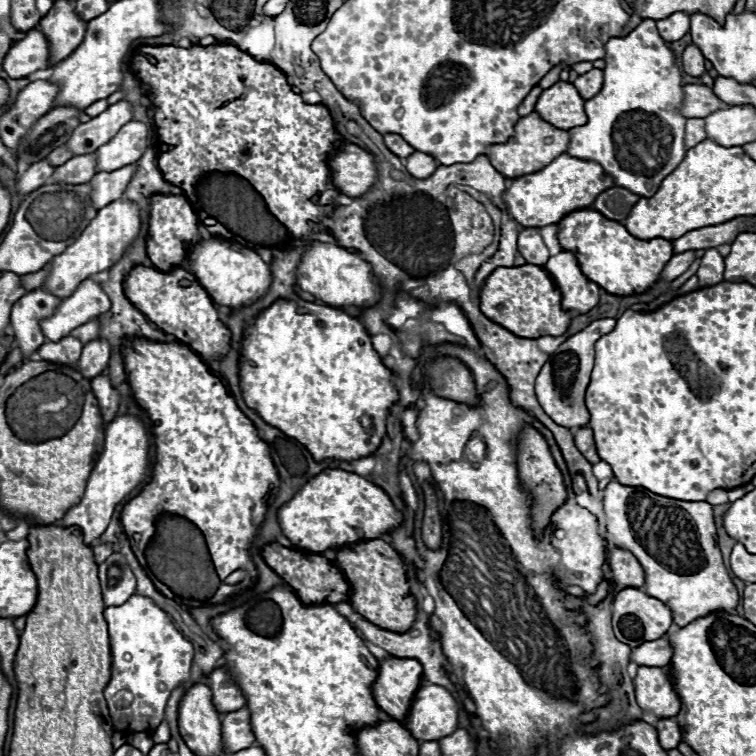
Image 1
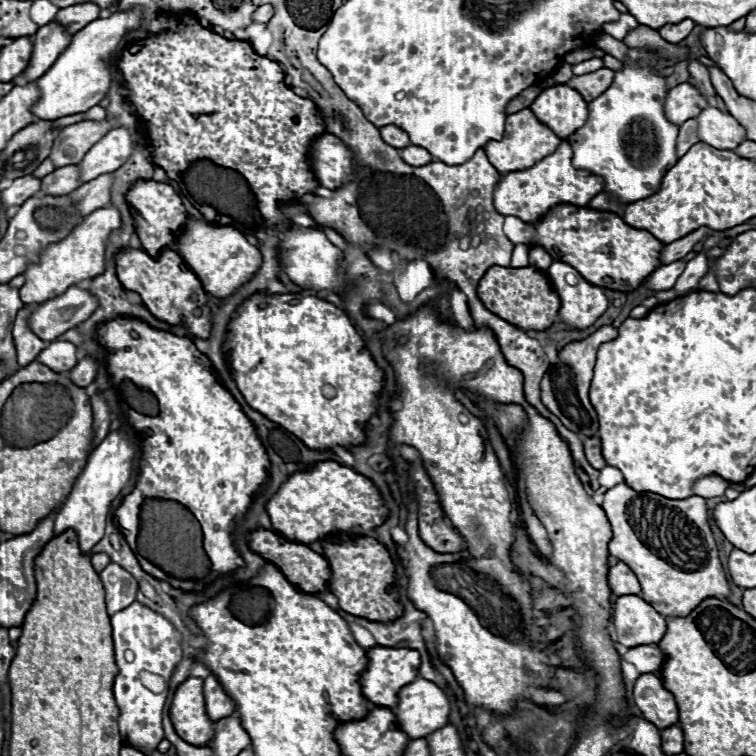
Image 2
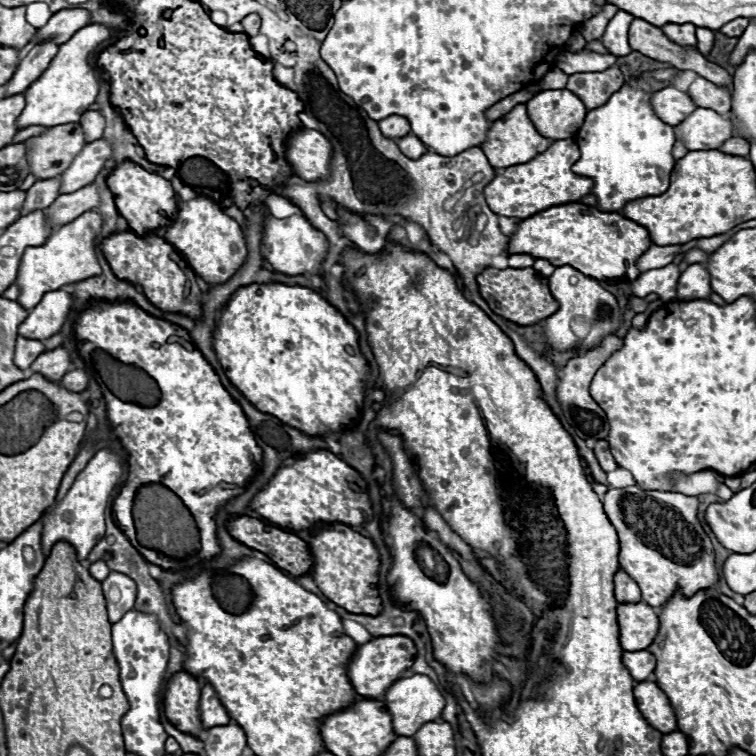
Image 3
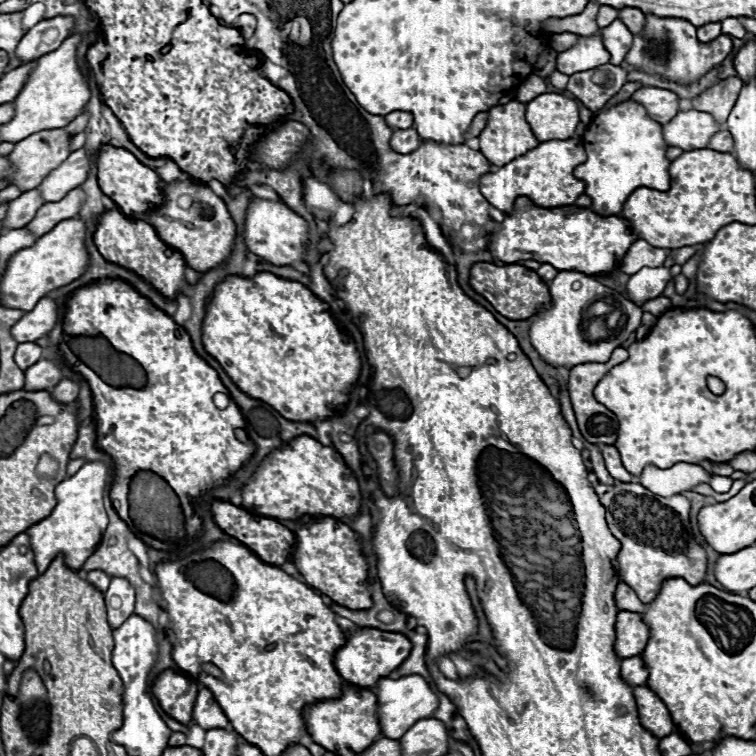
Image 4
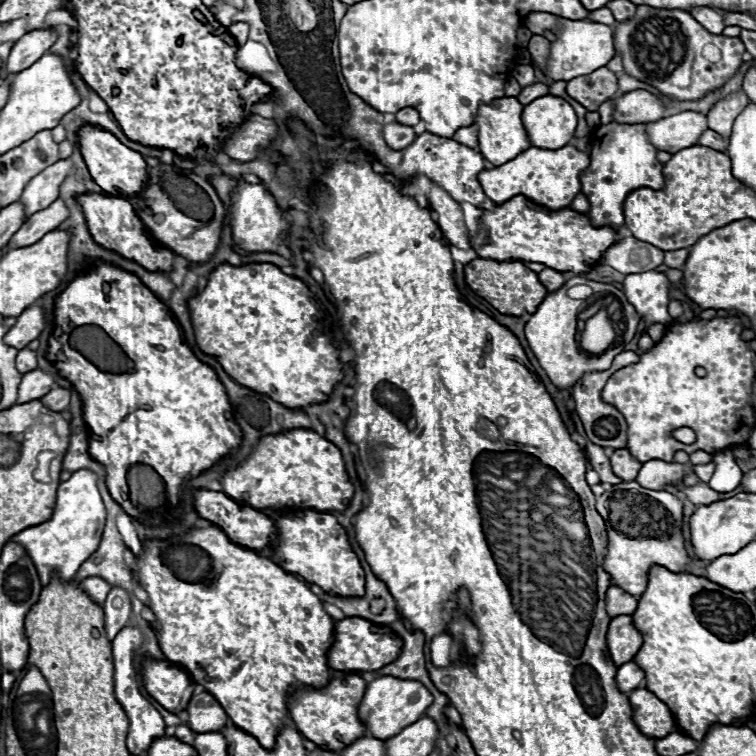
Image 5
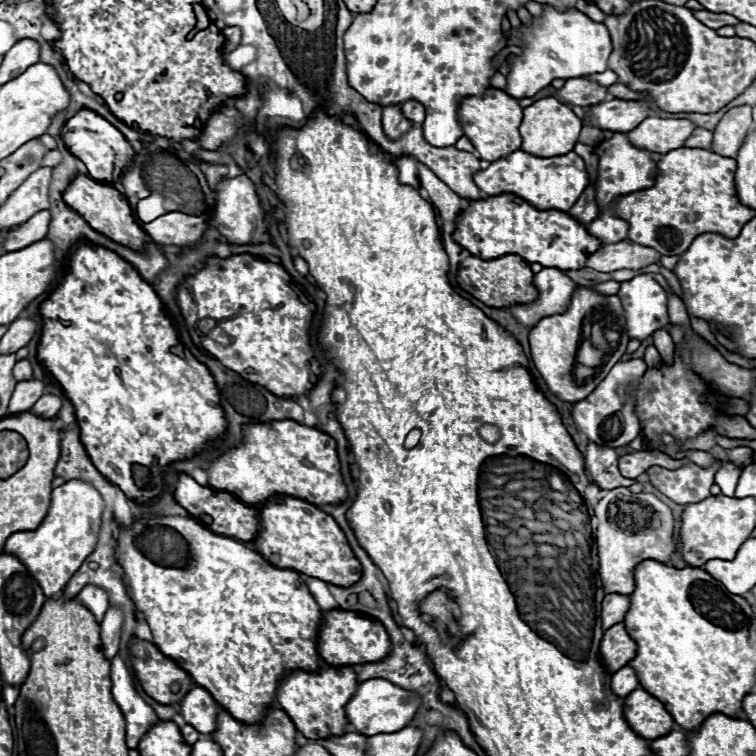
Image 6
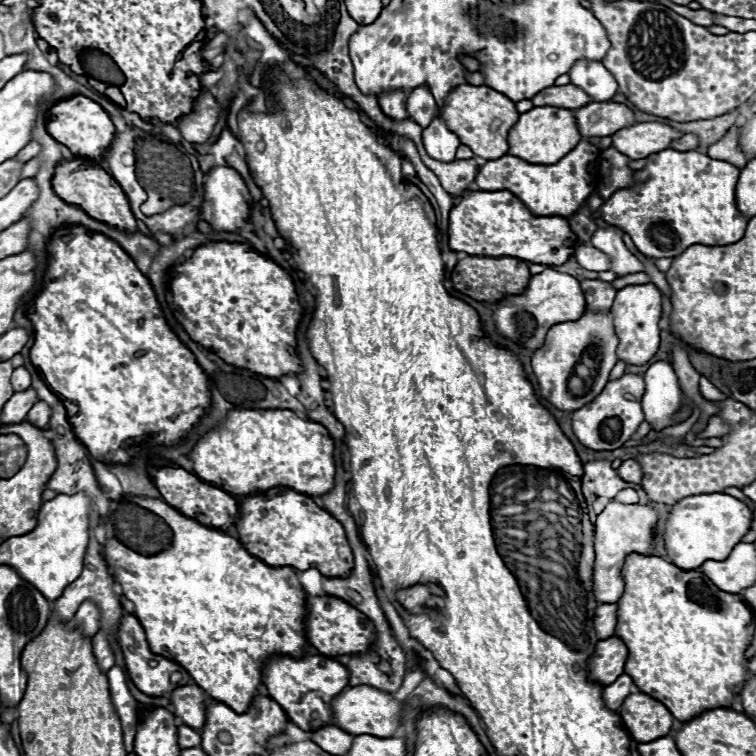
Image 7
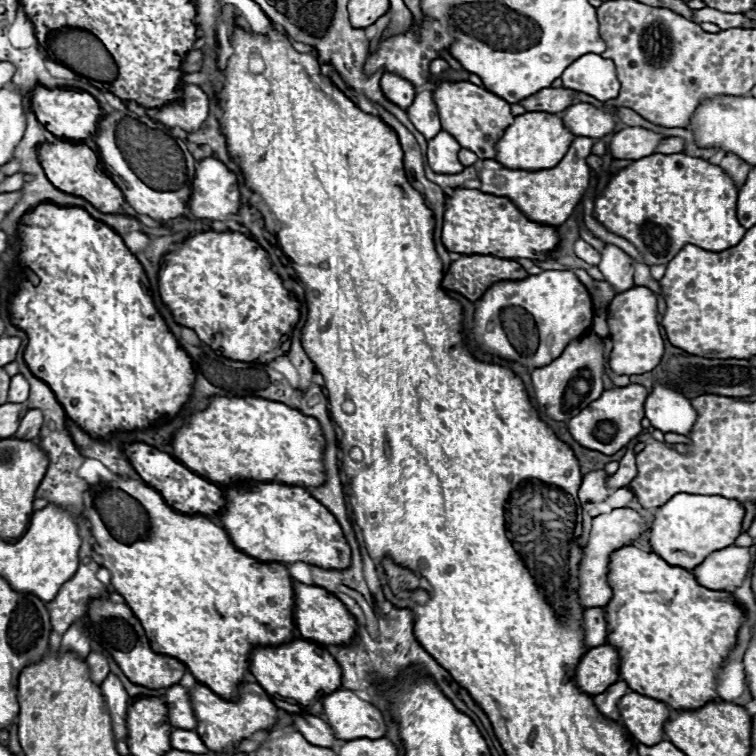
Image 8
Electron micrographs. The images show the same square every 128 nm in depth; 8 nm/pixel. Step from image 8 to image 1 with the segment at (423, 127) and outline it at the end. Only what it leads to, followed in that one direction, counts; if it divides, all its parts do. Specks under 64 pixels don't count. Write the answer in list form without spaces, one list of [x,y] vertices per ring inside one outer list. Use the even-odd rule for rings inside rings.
[[[386,134],[384,136],[384,142],[386,142],[386,146],[390,148],[390,152],[394,152],[398,158],[408,158],[408,156],[412,156],[416,150],[408,144],[408,142],[404,142],[400,136],[396,136],[396,134]]]

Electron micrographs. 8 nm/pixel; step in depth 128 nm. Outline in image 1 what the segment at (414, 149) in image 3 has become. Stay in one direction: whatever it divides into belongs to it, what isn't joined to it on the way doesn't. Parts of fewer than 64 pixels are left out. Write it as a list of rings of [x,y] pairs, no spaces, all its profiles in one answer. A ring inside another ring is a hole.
[[[414,152],[404,164],[406,164],[408,172],[410,172],[414,178],[428,178],[428,176],[432,176],[434,170],[438,168],[438,162],[436,162],[432,156],[424,154],[424,152]]]

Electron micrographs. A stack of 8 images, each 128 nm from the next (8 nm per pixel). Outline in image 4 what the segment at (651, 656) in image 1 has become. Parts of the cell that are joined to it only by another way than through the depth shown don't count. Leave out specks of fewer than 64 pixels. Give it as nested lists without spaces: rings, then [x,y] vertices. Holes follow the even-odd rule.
[[[630,656],[622,660],[622,676],[630,686],[644,686],[648,680],[648,668],[642,656]]]

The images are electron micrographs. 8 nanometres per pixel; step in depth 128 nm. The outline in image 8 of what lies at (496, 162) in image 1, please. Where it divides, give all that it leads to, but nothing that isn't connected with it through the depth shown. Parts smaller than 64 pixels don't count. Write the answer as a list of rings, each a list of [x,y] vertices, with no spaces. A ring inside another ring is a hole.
[[[442,82],[434,90],[434,102],[440,112],[442,130],[450,132],[462,148],[476,152],[478,158],[496,156],[496,142],[500,140],[508,124],[512,124],[514,120],[510,104],[504,98],[472,82]]]

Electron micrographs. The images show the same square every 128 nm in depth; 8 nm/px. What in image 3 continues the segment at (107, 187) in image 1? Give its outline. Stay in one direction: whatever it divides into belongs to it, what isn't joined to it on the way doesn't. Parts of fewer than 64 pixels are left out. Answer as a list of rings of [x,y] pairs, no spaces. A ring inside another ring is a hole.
[[[92,182],[76,192],[60,194],[48,206],[48,218],[52,220],[52,226],[62,226],[62,224],[76,220],[80,214],[98,208],[98,206],[100,206],[100,194],[98,194],[98,186]]]

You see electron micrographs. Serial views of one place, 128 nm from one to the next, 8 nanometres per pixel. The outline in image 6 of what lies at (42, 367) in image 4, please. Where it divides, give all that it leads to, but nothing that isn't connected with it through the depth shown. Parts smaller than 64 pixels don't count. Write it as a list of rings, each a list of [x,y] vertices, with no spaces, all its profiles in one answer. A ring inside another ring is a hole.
[[[24,380],[24,382],[18,382],[16,384],[16,390],[10,398],[10,406],[8,406],[8,412],[26,412],[32,408],[32,404],[42,396],[46,394],[46,386],[42,380]]]

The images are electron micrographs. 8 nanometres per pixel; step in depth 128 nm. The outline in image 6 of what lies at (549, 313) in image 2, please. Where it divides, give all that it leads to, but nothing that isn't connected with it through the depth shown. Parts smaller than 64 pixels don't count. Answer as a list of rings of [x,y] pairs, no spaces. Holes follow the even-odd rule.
[[[508,254],[502,258],[492,258],[492,260],[482,260],[482,258],[470,256],[460,262],[456,280],[474,298],[478,298],[484,304],[494,306],[494,308],[510,308],[516,304],[528,304],[538,298],[538,290],[534,288],[534,282],[532,282],[534,272],[530,270],[526,260],[522,260],[520,256],[514,256],[514,254]]]

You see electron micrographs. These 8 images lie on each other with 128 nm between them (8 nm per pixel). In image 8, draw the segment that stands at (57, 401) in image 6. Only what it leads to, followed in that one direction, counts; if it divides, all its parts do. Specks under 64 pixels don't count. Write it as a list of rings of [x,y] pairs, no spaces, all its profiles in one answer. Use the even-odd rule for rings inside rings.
[[[32,408],[22,418],[20,428],[18,428],[18,432],[14,436],[24,438],[24,440],[32,440],[32,438],[38,438],[40,428],[42,428],[42,412],[38,408]]]

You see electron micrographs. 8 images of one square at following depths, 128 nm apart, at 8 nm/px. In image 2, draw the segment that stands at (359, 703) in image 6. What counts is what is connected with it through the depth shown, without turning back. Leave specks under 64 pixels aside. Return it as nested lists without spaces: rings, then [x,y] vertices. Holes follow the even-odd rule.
[[[418,678],[400,690],[394,714],[400,728],[410,738],[426,738],[436,732],[436,728],[444,728],[444,724],[448,724],[450,702],[442,688],[430,680]]]

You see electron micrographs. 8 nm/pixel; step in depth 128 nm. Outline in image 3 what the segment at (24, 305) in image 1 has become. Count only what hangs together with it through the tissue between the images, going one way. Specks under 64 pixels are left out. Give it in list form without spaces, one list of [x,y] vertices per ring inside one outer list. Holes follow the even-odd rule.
[[[24,336],[16,338],[16,366],[22,370],[28,370],[32,366],[32,360],[36,360],[36,356],[40,356],[40,352],[44,352],[44,344],[40,340],[30,340]]]

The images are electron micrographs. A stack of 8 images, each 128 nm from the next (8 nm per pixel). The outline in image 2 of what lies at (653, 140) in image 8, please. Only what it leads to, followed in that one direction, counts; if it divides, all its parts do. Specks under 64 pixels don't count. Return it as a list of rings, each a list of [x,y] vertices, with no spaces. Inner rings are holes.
[[[704,108],[696,116],[698,120],[698,138],[706,144],[721,150],[734,150],[736,144],[742,144],[746,138],[746,128],[728,112],[718,108]]]

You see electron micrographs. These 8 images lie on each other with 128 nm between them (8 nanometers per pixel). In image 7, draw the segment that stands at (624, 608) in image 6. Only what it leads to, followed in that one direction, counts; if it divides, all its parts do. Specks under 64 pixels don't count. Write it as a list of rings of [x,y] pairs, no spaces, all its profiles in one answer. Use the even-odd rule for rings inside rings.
[[[600,604],[596,610],[596,618],[594,618],[594,626],[596,626],[596,634],[600,640],[606,640],[614,634],[616,630],[616,622],[618,622],[618,606],[616,604]]]

